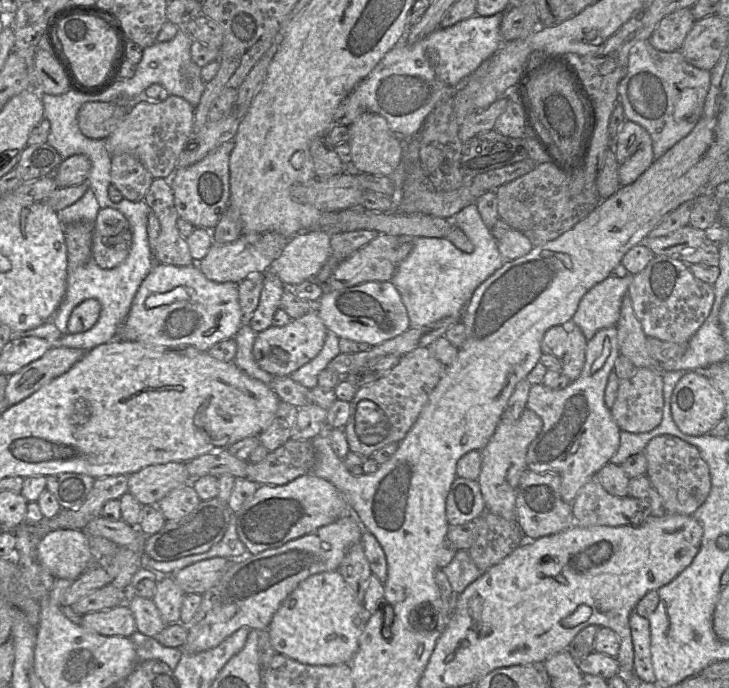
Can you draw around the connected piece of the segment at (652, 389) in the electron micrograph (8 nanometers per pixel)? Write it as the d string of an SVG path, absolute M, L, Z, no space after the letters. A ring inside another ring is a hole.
M637 368L633 376L620 380L612 406L612 418L621 431L644 433L657 427L663 416L663 374L649 368Z

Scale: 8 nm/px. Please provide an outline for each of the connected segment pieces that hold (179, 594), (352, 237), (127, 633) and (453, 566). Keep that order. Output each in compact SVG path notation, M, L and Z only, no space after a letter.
M165 576L157 583L152 601L167 625L180 623L180 612L185 595L171 576Z
M355 230L330 234L331 253L319 273L313 278L319 284L326 284L336 268L356 251L378 237L375 230Z
M127 604L87 613L80 625L103 636L131 637L137 632L135 618Z
M465 549L457 551L451 562L440 570L447 576L455 594L462 593L483 574Z

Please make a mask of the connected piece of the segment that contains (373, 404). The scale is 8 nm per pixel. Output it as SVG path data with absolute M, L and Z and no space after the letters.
M428 347L418 348L402 356L399 363L384 377L358 388L355 397L350 402L350 417L344 427L350 452L370 458L376 451L388 444L402 441L415 424L446 368L447 366L431 354Z

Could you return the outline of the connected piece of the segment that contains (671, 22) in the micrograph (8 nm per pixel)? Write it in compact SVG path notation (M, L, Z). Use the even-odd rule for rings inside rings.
M690 8L679 9L665 16L648 40L657 50L679 51L695 21Z

